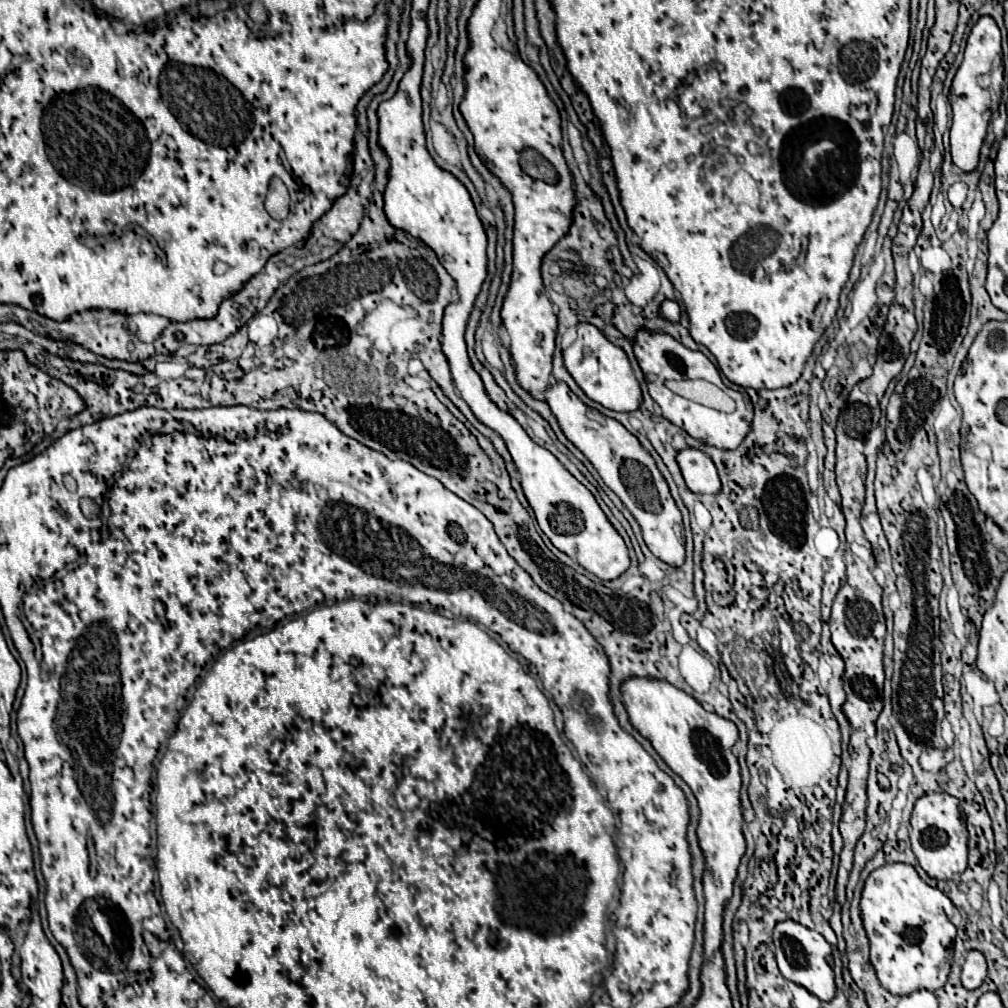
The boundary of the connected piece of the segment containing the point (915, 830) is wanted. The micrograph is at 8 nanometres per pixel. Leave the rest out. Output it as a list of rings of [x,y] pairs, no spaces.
[[[926,793],[922,795],[912,811],[910,841],[912,851],[920,861],[920,867],[934,879],[948,881],[966,869],[968,859],[968,831],[960,801],[948,793]]]

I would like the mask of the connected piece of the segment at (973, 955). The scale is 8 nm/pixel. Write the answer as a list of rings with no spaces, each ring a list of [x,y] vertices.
[[[970,951],[962,965],[962,985],[968,991],[978,989],[986,979],[986,959],[980,951]]]

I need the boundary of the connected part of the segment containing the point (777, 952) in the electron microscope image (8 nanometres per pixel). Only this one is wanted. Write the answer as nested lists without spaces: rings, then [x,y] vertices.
[[[784,919],[774,925],[772,943],[774,943],[774,957],[778,961],[780,973],[788,981],[806,987],[810,993],[814,993],[822,1001],[830,1001],[830,997],[834,997],[836,985],[834,985],[834,971],[832,971],[832,967],[834,967],[832,947],[820,933],[816,933],[792,919]]]

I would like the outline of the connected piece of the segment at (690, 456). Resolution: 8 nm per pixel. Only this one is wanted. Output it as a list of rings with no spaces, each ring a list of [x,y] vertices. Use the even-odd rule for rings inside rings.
[[[686,447],[678,451],[676,461],[690,491],[698,495],[720,491],[720,479],[712,457],[694,447]]]

